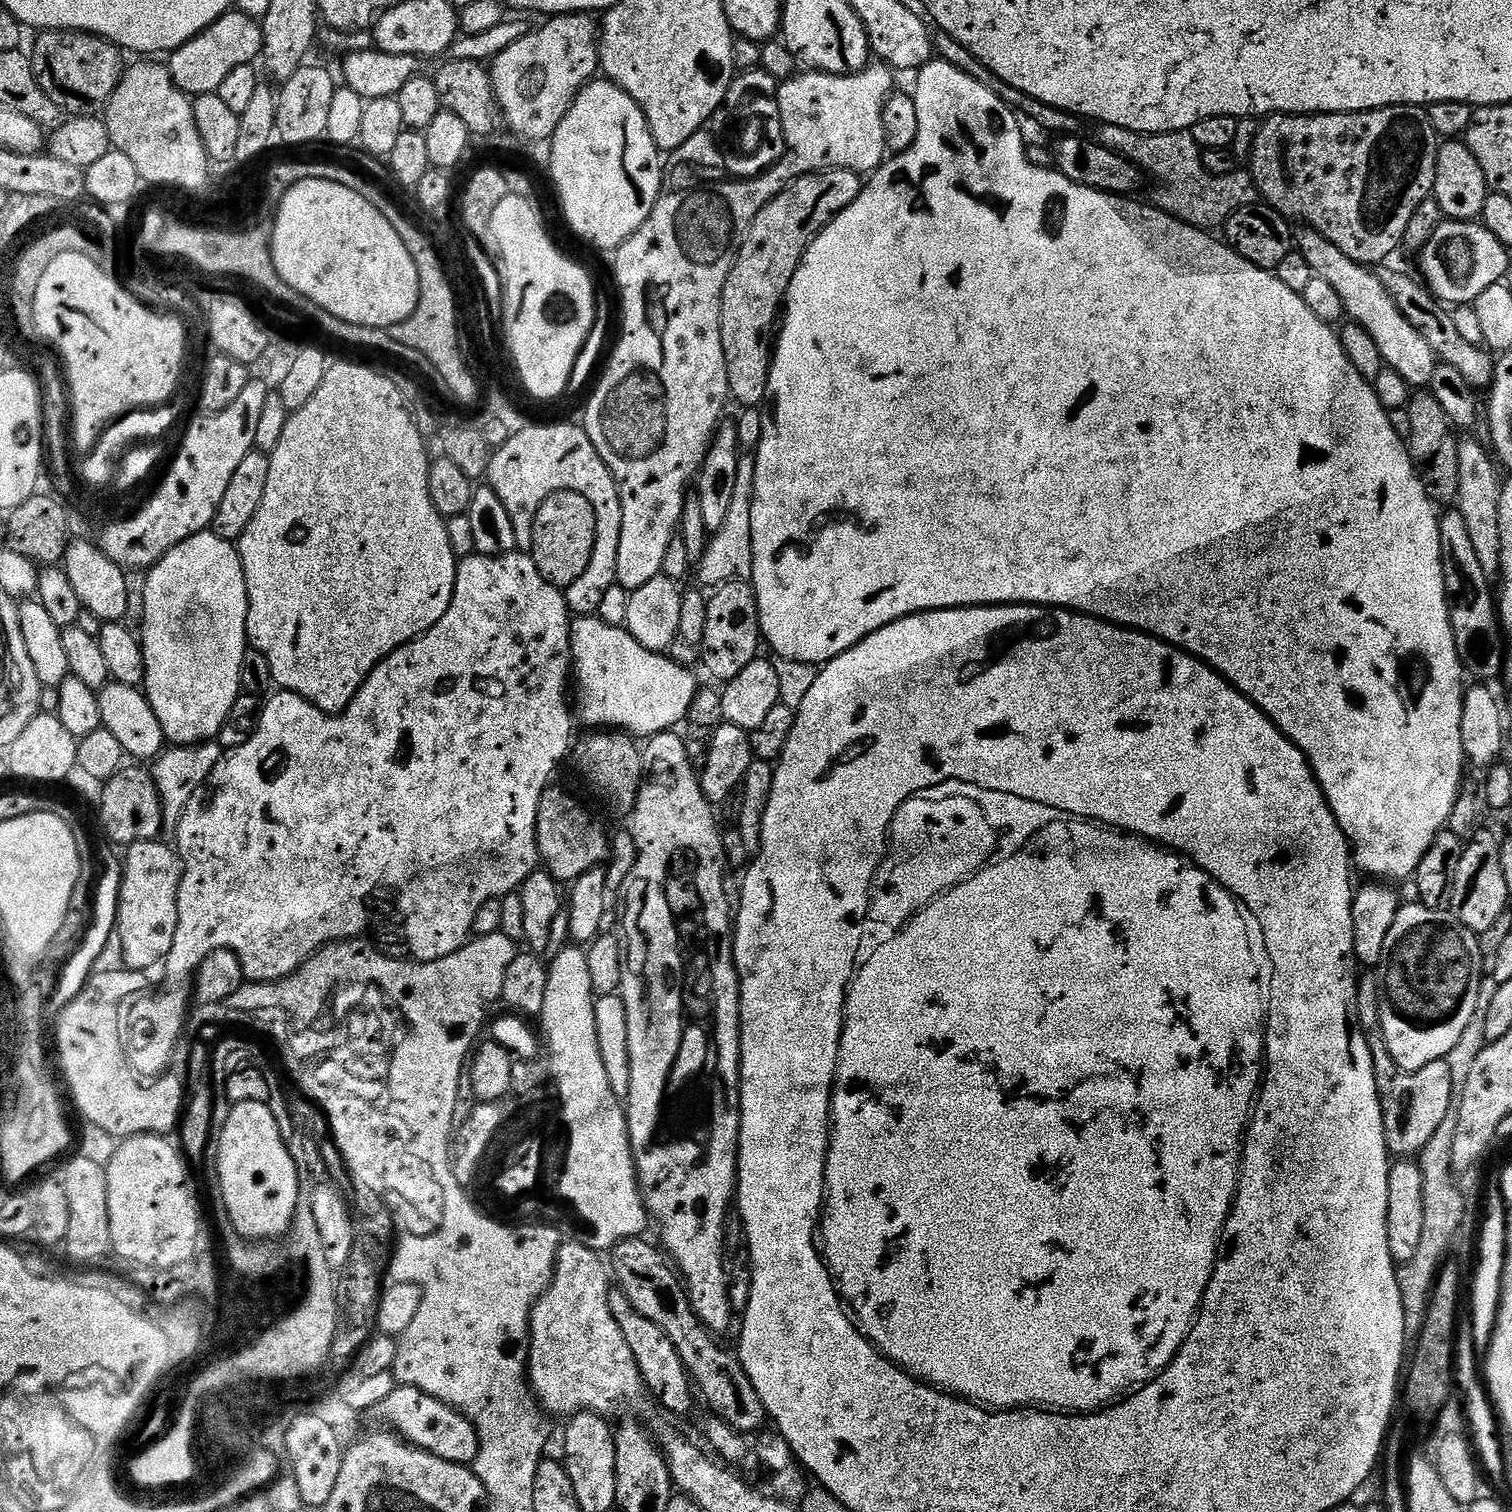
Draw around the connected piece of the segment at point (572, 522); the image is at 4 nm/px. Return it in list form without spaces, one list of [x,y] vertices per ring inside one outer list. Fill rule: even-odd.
[[[556,491],[542,502],[532,520],[530,555],[544,581],[568,590],[589,568],[596,538],[597,516],[590,502],[576,491]]]

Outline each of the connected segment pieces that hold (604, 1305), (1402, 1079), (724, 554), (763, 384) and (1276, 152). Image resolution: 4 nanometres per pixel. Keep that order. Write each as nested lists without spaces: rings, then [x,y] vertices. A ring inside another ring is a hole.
[[[583,1242],[561,1243],[552,1282],[532,1307],[526,1379],[541,1409],[553,1417],[592,1412],[613,1418],[628,1407],[638,1407],[644,1396],[646,1400],[638,1362],[634,1362],[634,1354],[626,1346],[614,1314],[610,1314],[610,1272],[600,1260]]]
[[[1372,974],[1361,975],[1356,985],[1356,1023],[1366,1038],[1366,1046],[1370,1046],[1370,1058],[1374,1062],[1374,1078],[1382,1106],[1386,1146],[1393,1157],[1416,1158],[1426,1142],[1430,1142],[1434,1130],[1442,1126],[1446,1110],[1450,1110],[1450,1102],[1453,1100],[1450,1066],[1447,1059],[1443,1059],[1430,1062],[1430,1066],[1417,1072],[1402,1071],[1394,1062],[1384,1041],[1379,1003],[1380,985],[1377,977]]]
[[[752,454],[741,455],[738,462],[738,483],[734,485],[734,502],[730,502],[730,511],[726,514],[726,522],[717,532],[711,533],[708,547],[700,553],[700,580],[715,590],[721,584],[729,584],[735,580],[752,579],[752,535],[750,534],[750,506],[754,494],[754,470],[756,457]]]
[[[836,168],[833,172],[814,172],[811,176],[799,176],[782,194],[775,196],[752,220],[744,243],[736,253],[736,261],[726,278],[726,286],[720,299],[720,333],[722,350],[726,354],[726,374],[731,399],[740,403],[741,409],[759,409],[768,400],[768,371],[772,368],[774,355],[774,329],[788,295],[788,287],[814,238],[854,198],[858,198],[862,187],[862,176],[849,172],[847,168]]]
[[[1395,104],[1365,112],[1319,112],[1317,116],[1267,117],[1253,144],[1250,171],[1259,199],[1290,222],[1304,220],[1322,238],[1334,242],[1346,258],[1365,266],[1380,264],[1404,243],[1406,226],[1424,199],[1435,197],[1449,220],[1475,221],[1490,189],[1478,158],[1467,143],[1452,138],[1439,148],[1427,111],[1414,104]]]

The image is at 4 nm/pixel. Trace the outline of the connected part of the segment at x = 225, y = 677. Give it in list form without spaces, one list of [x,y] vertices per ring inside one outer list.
[[[205,530],[186,538],[174,550],[152,565],[147,573],[148,581],[144,584],[144,636],[142,632],[142,647],[144,649],[144,682],[142,691],[148,698],[148,704],[162,730],[164,739],[172,746],[191,746],[203,744],[205,741],[215,741],[222,730],[222,722],[226,722],[226,714],[230,714],[230,706],[241,696],[240,675],[242,674],[242,658],[249,651],[248,638],[248,595],[246,594],[246,578],[240,561],[240,549],[233,541],[223,540],[211,530]]]

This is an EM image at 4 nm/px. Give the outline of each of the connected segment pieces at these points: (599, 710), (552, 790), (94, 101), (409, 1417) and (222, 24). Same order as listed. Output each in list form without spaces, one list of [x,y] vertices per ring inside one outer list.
[[[599,615],[582,616],[572,621],[572,666],[574,669],[574,708],[578,713],[578,720],[588,727],[588,730],[619,730],[633,738],[651,738],[660,732],[675,729],[689,719],[691,704],[696,698],[698,685],[696,685],[695,671],[689,670],[685,665],[675,664],[667,655],[646,650],[628,633],[627,627],[615,628],[601,620]]]
[[[549,786],[538,802],[538,818],[536,819],[536,845],[540,851],[543,867],[558,882],[575,882],[582,878],[592,868],[601,867],[610,856],[610,836],[604,833],[604,828],[571,796],[557,786]]]
[[[44,30],[39,33],[36,45],[30,51],[34,78],[42,86],[42,94],[54,102],[69,117],[99,117],[111,102],[115,88],[126,69],[121,49],[91,36],[88,32],[53,32]]]
[[[407,1386],[393,1387],[388,1395],[374,1410],[374,1416],[381,1420],[381,1425],[387,1426],[395,1435],[399,1436],[406,1444],[419,1448],[421,1452],[428,1452],[431,1456],[470,1466],[480,1453],[478,1434],[474,1426],[461,1412],[448,1404],[443,1404],[425,1392]]]
[[[230,10],[222,18],[218,18],[216,23],[210,25],[205,32],[198,34],[190,42],[186,42],[181,48],[171,53],[167,57],[166,65],[173,76],[173,82],[180,91],[187,93],[189,97],[195,98],[207,92],[219,92],[223,80],[232,71],[238,70],[238,66],[255,65],[263,45],[264,29],[261,21],[239,10]]]

